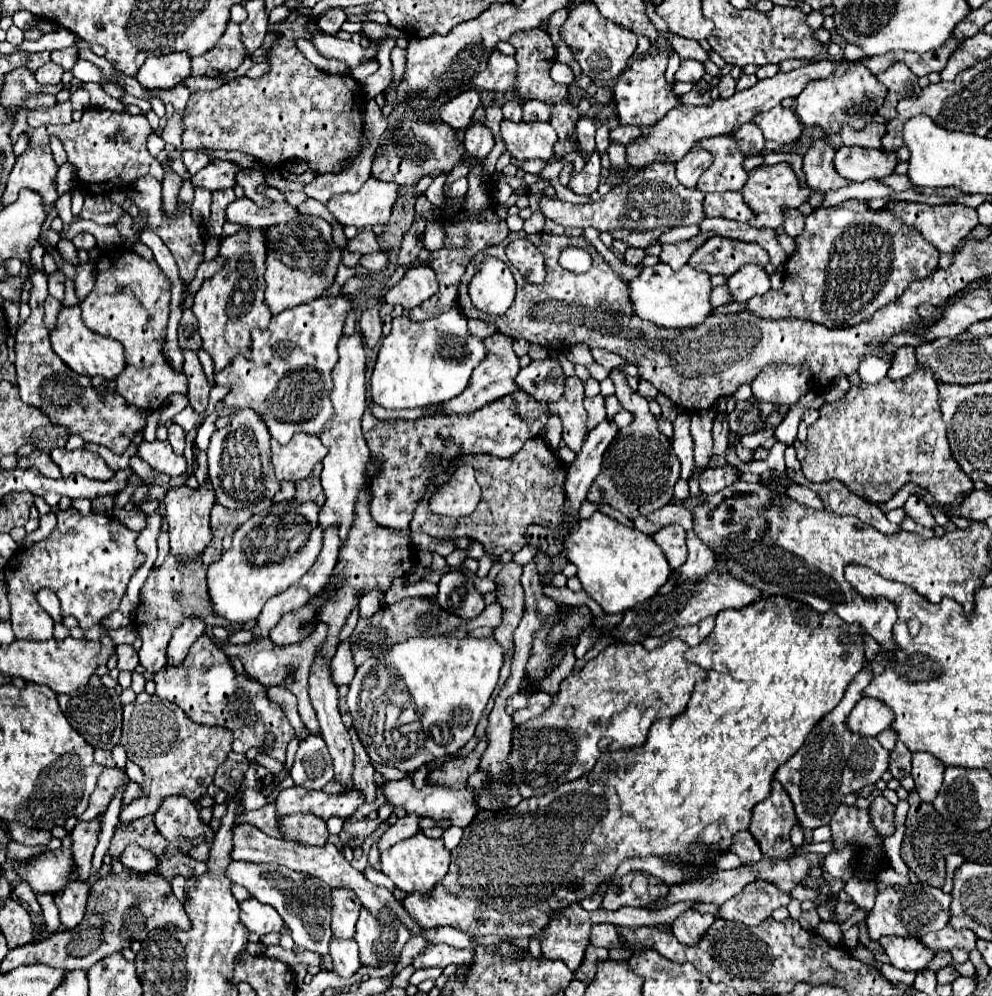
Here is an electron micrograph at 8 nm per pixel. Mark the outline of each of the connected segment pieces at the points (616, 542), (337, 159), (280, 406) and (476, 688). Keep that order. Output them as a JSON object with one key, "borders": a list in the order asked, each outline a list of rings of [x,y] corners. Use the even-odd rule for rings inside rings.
{"borders":[[[[600,511],[576,523],[564,541],[564,549],[566,559],[578,567],[578,579],[584,591],[610,615],[624,613],[636,603],[650,599],[672,573],[662,549],[650,535],[626,527]]],[[[292,11],[286,21],[270,27],[276,39],[270,47],[272,67],[264,77],[236,77],[216,91],[190,95],[184,115],[184,149],[198,143],[198,147],[212,151],[242,151],[252,157],[266,157],[266,167],[304,161],[318,175],[340,173],[354,165],[360,157],[356,151],[368,147],[362,125],[366,95],[356,79],[324,73],[296,49],[294,41],[306,39],[306,17]]],[[[318,297],[310,303],[292,307],[272,317],[268,329],[254,329],[250,343],[250,359],[238,355],[228,367],[214,373],[216,385],[228,387],[228,395],[216,403],[214,415],[208,415],[198,429],[196,445],[208,449],[208,441],[216,431],[216,419],[224,409],[252,409],[256,411],[270,435],[282,445],[294,433],[320,435],[326,423],[334,417],[334,407],[330,401],[330,391],[334,381],[330,377],[334,365],[338,363],[338,341],[342,337],[342,327],[348,313],[354,311],[354,303],[344,297]],[[284,379],[284,393],[282,393]]],[[[414,637],[398,643],[384,657],[370,657],[362,667],[356,669],[356,675],[348,687],[348,709],[354,719],[352,727],[374,763],[412,773],[434,759],[448,757],[468,743],[498,683],[500,667],[502,651],[494,639]],[[390,705],[400,711],[394,719],[386,715]]]]}

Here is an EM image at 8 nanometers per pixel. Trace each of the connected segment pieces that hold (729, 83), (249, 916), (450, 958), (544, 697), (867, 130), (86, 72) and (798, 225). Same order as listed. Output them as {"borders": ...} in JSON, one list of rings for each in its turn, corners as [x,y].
{"borders":[[[[724,75],[724,77],[720,77],[718,91],[720,91],[720,97],[722,97],[722,99],[734,95],[734,87],[736,87],[736,81],[732,79],[732,75]]],[[[250,897],[239,903],[240,918],[250,933],[268,935],[282,929],[282,919],[270,905],[260,903],[258,899]]],[[[426,945],[422,953],[418,953],[412,961],[414,969],[426,969],[426,967],[446,967],[450,963],[454,965],[468,965],[474,949],[450,949],[450,945]]],[[[544,691],[532,693],[532,695],[528,697],[528,705],[526,705],[524,709],[516,711],[516,713],[512,715],[512,719],[514,719],[516,725],[520,725],[522,721],[528,721],[528,719],[538,717],[538,715],[540,715],[542,711],[546,711],[550,705],[552,705],[552,699],[550,699],[548,693],[544,693]]],[[[866,123],[864,129],[860,129],[860,131],[844,127],[840,133],[844,145],[848,145],[848,147],[858,145],[858,147],[872,147],[872,149],[882,149],[884,135],[886,135],[884,123]]],[[[78,59],[76,65],[74,65],[74,69],[72,69],[72,73],[74,73],[74,77],[80,79],[80,81],[92,81],[92,83],[98,83],[98,85],[108,83],[108,79],[104,77],[102,69],[96,67],[94,63],[86,61],[86,59]]],[[[784,209],[782,215],[784,215],[784,223],[782,223],[784,233],[796,237],[802,231],[802,219],[804,219],[802,213],[798,209]]]]}

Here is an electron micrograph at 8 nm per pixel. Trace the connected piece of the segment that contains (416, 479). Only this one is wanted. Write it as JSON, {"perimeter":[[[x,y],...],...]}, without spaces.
{"perimeter":[[[524,391],[504,395],[482,409],[468,415],[428,415],[414,421],[378,421],[366,409],[362,417],[362,433],[372,451],[372,459],[378,463],[378,473],[370,479],[370,515],[380,527],[410,529],[410,517],[414,507],[424,497],[428,483],[440,485],[440,479],[448,479],[456,459],[462,455],[488,453],[496,457],[510,457],[522,449],[524,441],[538,437],[546,425],[548,403],[534,401]]]}

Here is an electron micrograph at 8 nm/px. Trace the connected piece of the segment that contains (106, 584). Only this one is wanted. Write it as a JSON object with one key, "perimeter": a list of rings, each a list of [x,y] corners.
{"perimeter":[[[68,509],[68,511],[58,511],[56,517],[58,517],[58,525],[56,525],[54,533],[50,533],[48,539],[38,541],[38,543],[30,545],[28,549],[20,549],[4,567],[4,579],[6,579],[6,585],[8,585],[8,601],[10,601],[10,607],[12,607],[10,621],[12,621],[12,629],[14,629],[16,639],[46,641],[46,639],[52,637],[54,621],[36,601],[36,593],[42,587],[50,587],[58,595],[58,599],[62,603],[64,617],[74,615],[82,629],[90,629],[92,625],[100,623],[112,611],[118,609],[130,577],[144,563],[144,555],[136,547],[138,533],[134,533],[132,529],[122,525],[114,515],[90,513],[90,515],[84,517],[76,509]]]}

